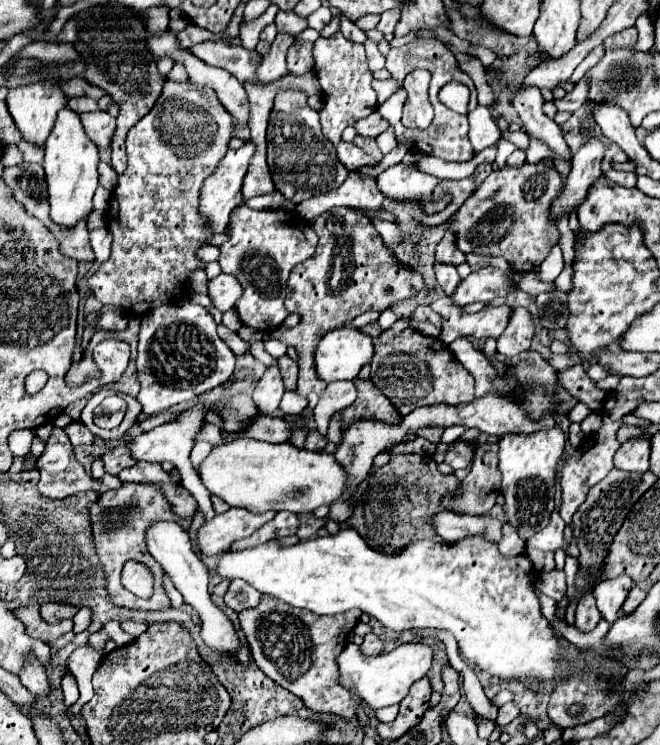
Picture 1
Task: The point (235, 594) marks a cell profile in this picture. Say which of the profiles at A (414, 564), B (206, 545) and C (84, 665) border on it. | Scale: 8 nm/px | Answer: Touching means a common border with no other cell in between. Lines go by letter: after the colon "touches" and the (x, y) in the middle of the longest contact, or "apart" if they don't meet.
A: touches (248, 583)
B: apart
C: apart

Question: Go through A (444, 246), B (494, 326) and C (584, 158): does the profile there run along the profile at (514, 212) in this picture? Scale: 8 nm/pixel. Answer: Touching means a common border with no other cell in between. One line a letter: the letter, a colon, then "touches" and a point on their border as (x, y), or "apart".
A: touches (455, 241)
B: apart
C: touches (554, 200)

